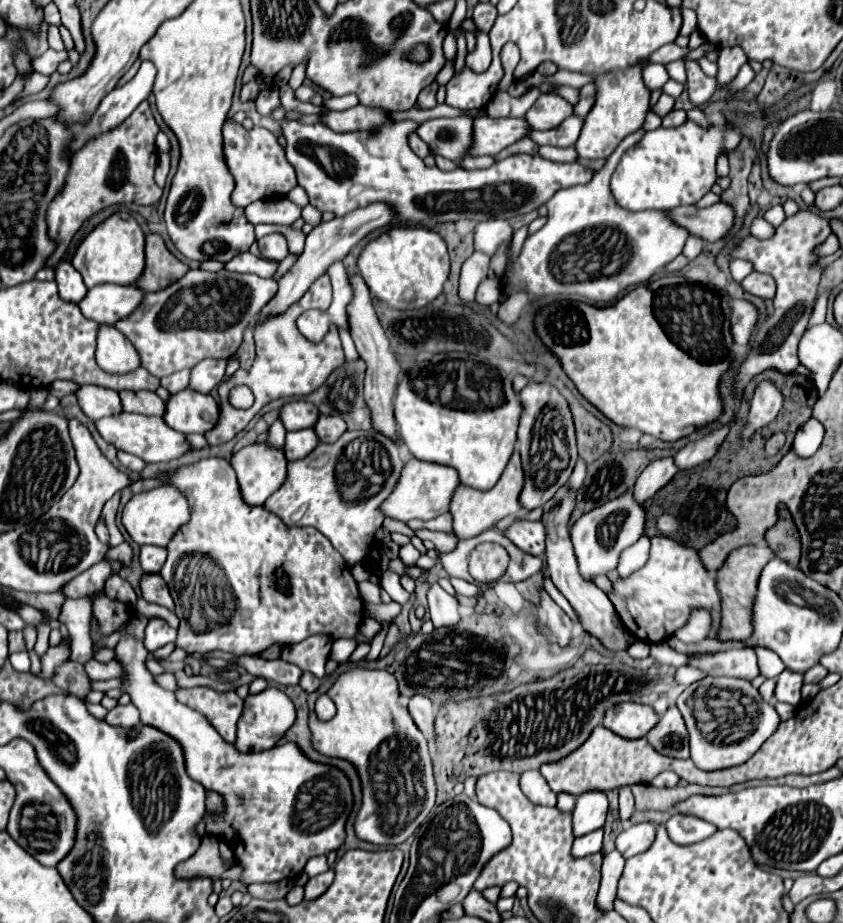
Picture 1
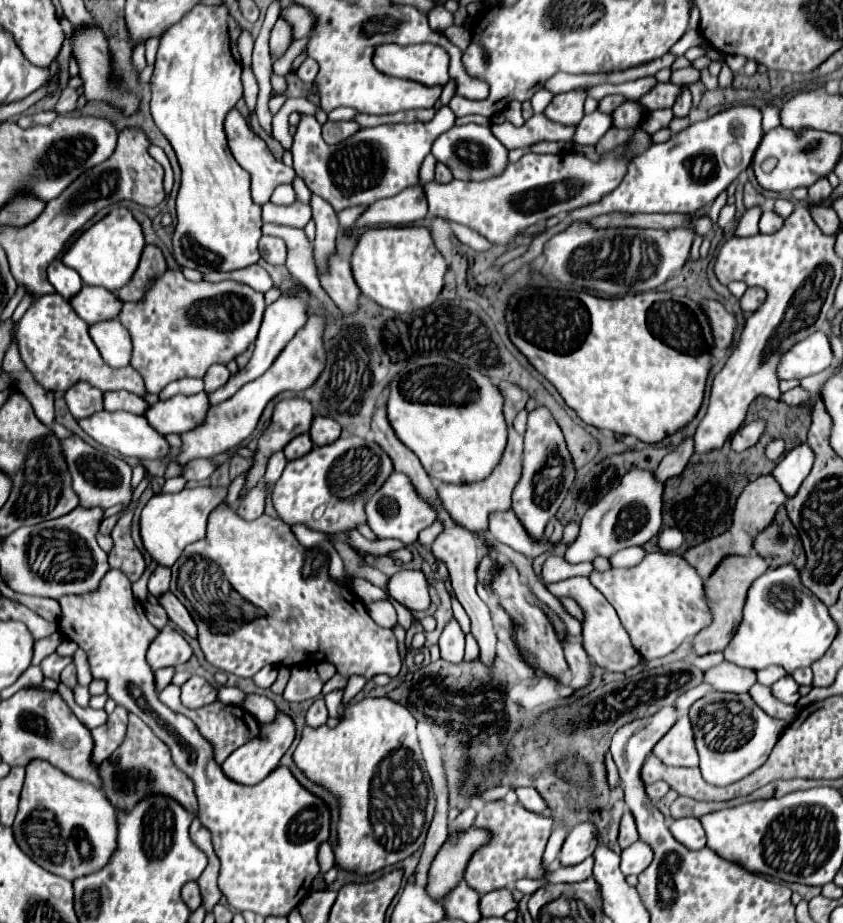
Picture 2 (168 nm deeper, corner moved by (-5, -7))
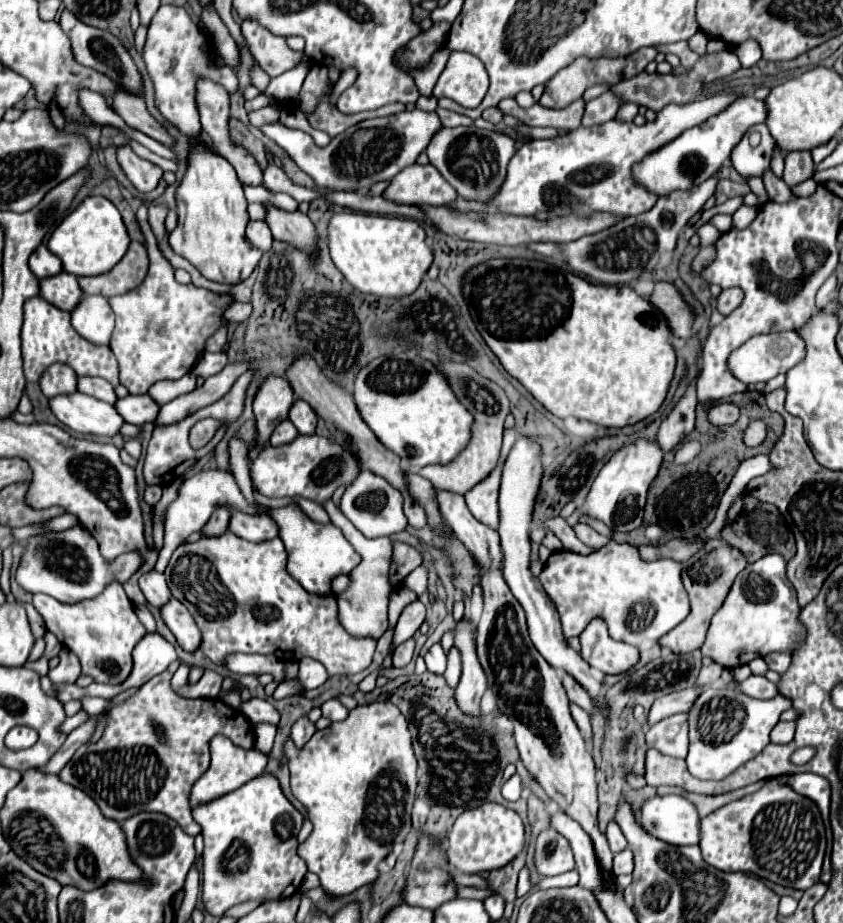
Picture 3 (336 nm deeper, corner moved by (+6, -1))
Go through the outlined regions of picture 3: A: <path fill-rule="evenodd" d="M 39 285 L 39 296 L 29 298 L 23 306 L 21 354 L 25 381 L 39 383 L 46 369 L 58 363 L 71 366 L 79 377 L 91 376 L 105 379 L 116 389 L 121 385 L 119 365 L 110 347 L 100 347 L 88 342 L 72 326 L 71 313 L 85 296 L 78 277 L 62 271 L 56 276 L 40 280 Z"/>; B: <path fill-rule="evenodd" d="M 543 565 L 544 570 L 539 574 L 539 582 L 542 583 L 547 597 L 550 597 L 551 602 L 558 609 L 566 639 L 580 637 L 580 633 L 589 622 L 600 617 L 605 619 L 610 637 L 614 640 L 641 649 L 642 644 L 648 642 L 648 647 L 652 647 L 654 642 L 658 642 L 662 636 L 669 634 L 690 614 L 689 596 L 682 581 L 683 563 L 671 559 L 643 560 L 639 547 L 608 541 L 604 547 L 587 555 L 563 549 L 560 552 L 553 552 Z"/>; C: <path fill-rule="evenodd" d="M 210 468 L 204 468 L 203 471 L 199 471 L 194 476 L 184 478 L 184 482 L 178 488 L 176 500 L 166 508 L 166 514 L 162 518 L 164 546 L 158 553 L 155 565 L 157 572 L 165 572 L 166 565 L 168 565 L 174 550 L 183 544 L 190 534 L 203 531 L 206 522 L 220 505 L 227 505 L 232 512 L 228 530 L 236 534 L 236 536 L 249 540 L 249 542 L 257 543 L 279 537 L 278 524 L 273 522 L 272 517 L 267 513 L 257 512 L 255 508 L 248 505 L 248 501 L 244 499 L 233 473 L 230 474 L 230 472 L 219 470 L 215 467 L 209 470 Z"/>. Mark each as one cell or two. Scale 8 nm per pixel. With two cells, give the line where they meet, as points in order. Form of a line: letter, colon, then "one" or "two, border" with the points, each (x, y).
A: two, border (39, 295), (55, 305), (70, 313)
B: one
C: two, border (232, 512), (238, 509), (257, 512)

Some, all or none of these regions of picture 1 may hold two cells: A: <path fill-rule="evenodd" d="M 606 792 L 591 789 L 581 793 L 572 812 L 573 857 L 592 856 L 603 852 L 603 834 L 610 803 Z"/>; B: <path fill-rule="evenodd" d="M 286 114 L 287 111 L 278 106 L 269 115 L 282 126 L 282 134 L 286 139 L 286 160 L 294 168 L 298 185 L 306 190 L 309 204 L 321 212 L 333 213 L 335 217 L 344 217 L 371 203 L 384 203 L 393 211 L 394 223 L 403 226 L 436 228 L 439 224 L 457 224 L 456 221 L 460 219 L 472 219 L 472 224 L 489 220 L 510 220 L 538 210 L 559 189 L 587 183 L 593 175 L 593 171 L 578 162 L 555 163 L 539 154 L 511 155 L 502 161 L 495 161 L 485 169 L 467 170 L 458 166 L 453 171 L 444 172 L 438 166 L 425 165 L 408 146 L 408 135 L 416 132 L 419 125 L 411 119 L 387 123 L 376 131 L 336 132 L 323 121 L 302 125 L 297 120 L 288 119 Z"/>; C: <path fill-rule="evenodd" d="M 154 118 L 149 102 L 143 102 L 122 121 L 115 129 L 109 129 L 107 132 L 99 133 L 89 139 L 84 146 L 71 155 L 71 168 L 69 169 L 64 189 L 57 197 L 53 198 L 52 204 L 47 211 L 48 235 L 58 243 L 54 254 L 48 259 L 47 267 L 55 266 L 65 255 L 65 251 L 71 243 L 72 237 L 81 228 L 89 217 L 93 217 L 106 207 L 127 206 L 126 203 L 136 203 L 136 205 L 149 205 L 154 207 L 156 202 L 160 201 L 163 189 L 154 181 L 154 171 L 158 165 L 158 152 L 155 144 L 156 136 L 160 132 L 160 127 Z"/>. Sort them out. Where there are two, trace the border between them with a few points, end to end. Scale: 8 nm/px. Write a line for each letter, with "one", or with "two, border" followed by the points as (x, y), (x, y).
A: two, border (602, 828), (596, 828), (575, 838)
B: one
C: one

